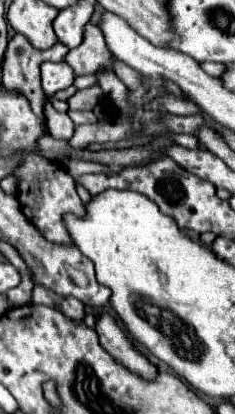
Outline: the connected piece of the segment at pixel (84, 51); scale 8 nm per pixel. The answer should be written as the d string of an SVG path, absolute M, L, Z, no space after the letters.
M86 24L83 43L71 49L65 61L73 67L75 75L95 75L101 69L113 69L113 55L107 49L99 25Z

